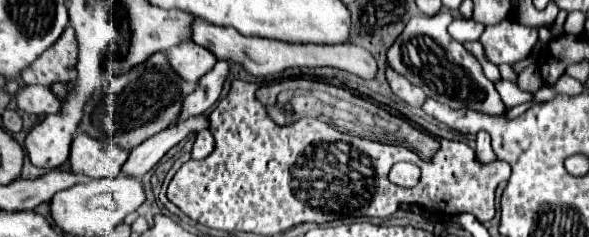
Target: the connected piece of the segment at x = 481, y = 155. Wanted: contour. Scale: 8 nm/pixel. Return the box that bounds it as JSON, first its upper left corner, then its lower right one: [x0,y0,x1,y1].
[475,131,497,165]

